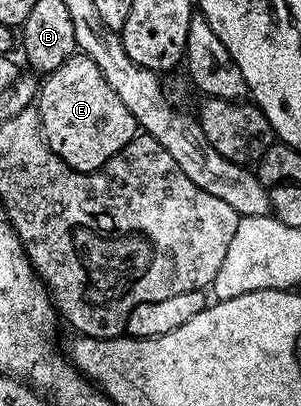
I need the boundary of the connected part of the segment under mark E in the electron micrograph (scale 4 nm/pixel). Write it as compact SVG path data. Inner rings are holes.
M77 52L62 67L43 78L38 89L38 108L40 110L40 130L44 133L44 141L54 151L54 155L62 158L70 168L80 173L93 173L101 169L126 143L130 143L138 135L138 126L134 115L118 95L114 95L114 87L106 83L106 75L98 71L98 63L82 52Z

